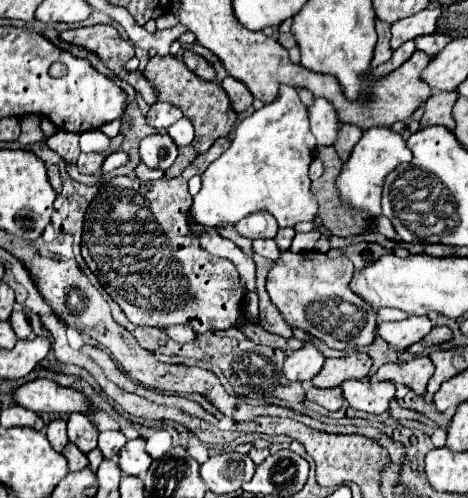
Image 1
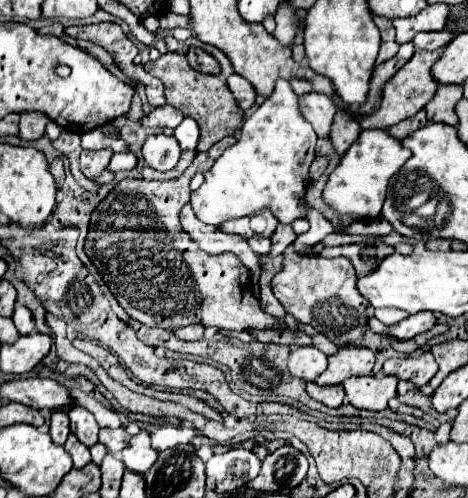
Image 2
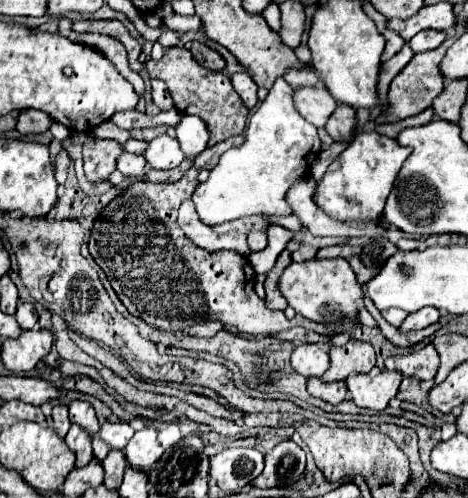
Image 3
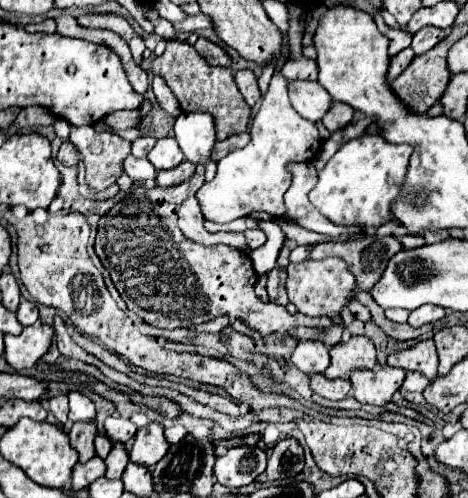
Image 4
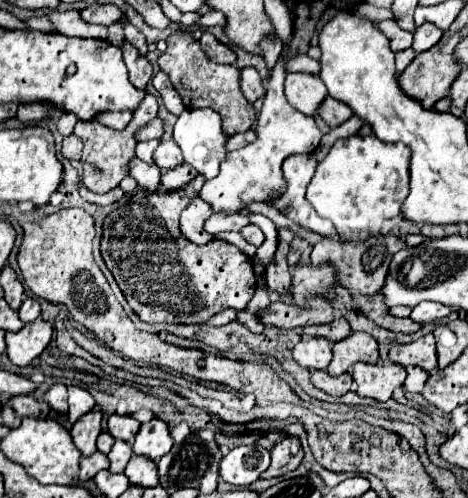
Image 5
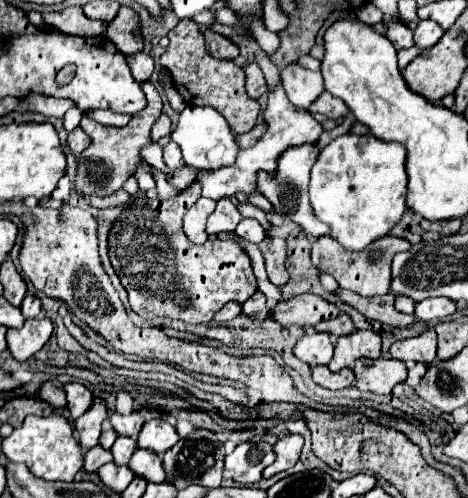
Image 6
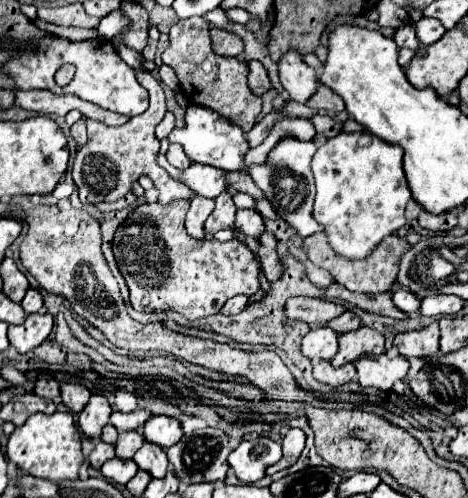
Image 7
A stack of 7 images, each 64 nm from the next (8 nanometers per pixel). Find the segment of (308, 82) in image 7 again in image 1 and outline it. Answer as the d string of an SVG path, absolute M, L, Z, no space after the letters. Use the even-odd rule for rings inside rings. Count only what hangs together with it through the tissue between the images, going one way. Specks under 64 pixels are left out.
M316 98L314 106L308 110L310 114L310 126L312 134L316 136L316 146L334 146L336 136L338 136L338 116L334 108L324 100Z

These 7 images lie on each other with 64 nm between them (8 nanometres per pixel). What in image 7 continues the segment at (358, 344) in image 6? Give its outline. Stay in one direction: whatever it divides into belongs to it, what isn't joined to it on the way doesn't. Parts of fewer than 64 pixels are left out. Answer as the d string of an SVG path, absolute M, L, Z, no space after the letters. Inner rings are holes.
M358 328L352 332L346 332L338 338L338 352L332 358L332 366L344 366L348 362L356 362L360 356L378 356L384 352L384 336L378 330L372 328Z

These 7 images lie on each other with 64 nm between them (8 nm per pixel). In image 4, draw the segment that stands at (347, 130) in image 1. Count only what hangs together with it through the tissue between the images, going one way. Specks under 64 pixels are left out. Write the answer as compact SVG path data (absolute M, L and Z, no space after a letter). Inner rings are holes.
M332 102L332 112L328 112L328 116L324 116L322 124L328 128L328 132L336 132L350 124L352 114L354 114L354 110L348 104Z

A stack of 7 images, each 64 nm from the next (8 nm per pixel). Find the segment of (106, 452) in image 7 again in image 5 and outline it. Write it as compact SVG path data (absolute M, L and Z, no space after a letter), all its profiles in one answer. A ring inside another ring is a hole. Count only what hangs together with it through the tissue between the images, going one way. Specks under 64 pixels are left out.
M94 452L92 456L80 460L78 480L80 480L80 482L86 482L86 480L94 478L100 470L106 470L106 468L108 468L108 458L106 458L102 452Z

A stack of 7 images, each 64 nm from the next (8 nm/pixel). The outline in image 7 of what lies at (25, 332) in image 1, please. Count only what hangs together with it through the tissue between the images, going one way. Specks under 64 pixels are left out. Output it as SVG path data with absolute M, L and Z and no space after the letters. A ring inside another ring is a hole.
M30 288L30 290L26 292L24 300L22 300L22 308L24 308L26 314L36 314L36 312L40 312L40 310L42 310L42 296L40 296L40 292Z

